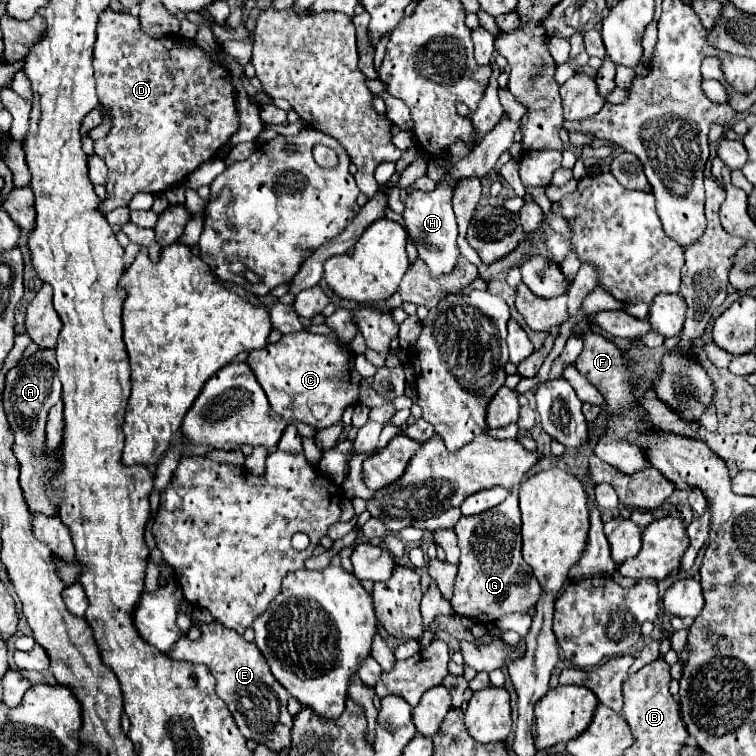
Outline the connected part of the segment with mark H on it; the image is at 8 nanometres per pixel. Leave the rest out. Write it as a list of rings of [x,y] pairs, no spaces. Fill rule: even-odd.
[[[437,183],[437,187],[429,193],[409,193],[407,197],[407,207],[405,207],[405,227],[409,235],[415,237],[417,241],[417,251],[421,259],[427,263],[433,275],[449,273],[455,267],[455,261],[459,257],[457,249],[457,221],[451,205],[455,185],[451,183]]]

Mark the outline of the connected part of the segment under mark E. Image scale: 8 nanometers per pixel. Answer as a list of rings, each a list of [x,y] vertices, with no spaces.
[[[187,601],[181,603],[179,611],[191,619],[193,625],[201,629],[201,637],[197,641],[179,639],[173,649],[169,651],[171,659],[189,661],[189,663],[203,663],[209,667],[213,677],[217,679],[217,695],[227,703],[237,727],[245,735],[245,739],[253,739],[257,743],[267,745],[271,751],[281,751],[291,747],[291,727],[293,717],[287,711],[289,693],[277,679],[273,679],[269,665],[255,643],[245,641],[237,631],[229,631],[225,625],[213,623],[199,623],[193,615],[193,605]]]

